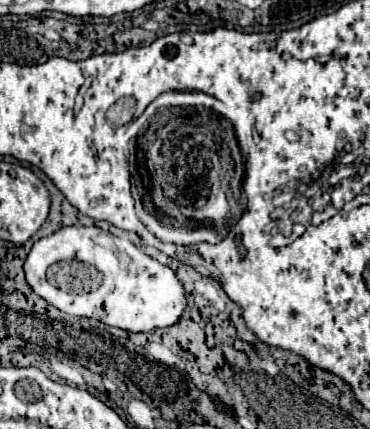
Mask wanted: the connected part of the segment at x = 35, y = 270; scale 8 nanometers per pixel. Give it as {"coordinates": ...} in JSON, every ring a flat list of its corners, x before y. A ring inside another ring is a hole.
{"coordinates":[[68,226,40,238,26,256,24,274,34,294,60,312,96,318,132,332,172,326,186,306,184,288,168,266,150,258,132,242,118,242,114,234,100,228]]}

